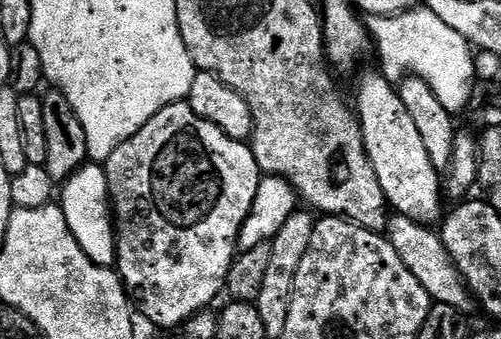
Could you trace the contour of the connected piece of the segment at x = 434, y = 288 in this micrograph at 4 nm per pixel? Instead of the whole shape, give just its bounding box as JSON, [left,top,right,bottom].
[387,214,475,313]

